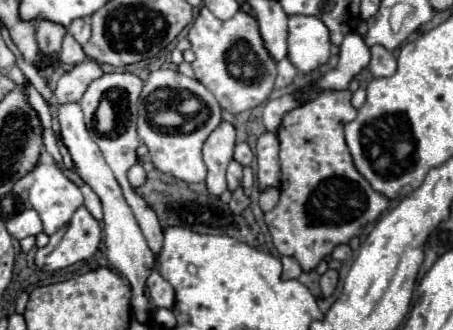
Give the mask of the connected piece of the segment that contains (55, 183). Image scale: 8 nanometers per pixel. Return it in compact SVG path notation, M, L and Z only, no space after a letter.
M42 156L38 166L32 170L32 174L34 174L34 184L28 192L28 202L40 214L42 224L44 224L44 232L50 236L70 222L76 208L82 206L84 196L82 196L80 188L58 168L58 164L52 156Z

